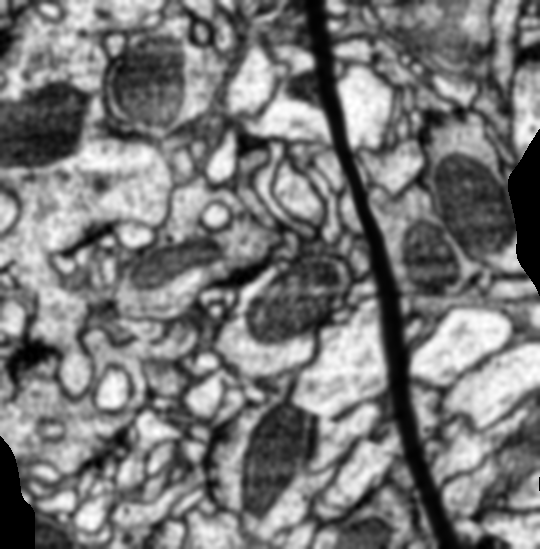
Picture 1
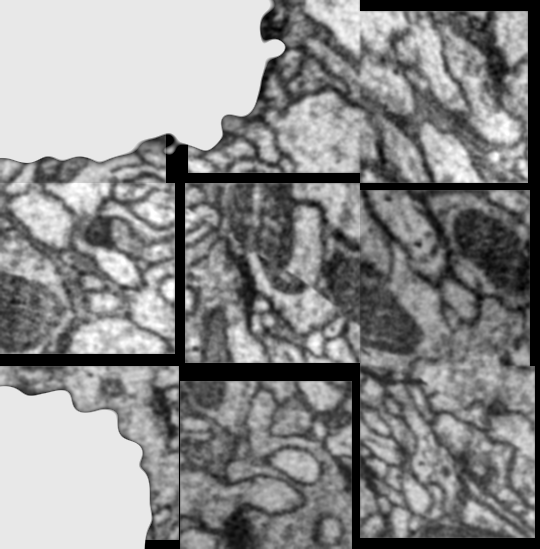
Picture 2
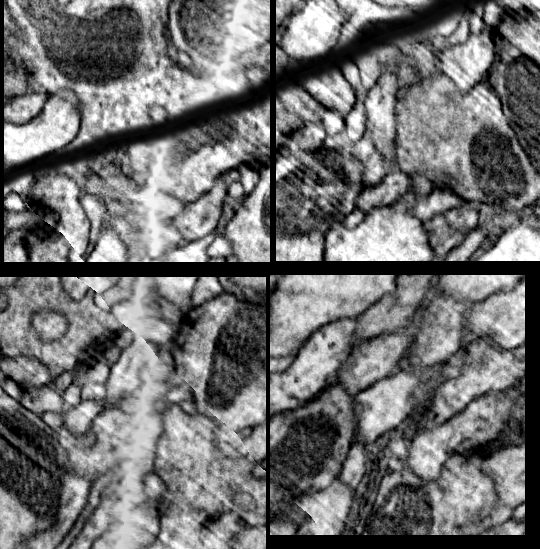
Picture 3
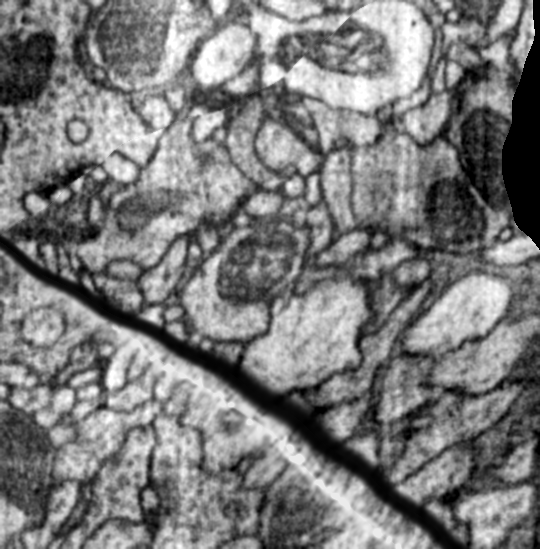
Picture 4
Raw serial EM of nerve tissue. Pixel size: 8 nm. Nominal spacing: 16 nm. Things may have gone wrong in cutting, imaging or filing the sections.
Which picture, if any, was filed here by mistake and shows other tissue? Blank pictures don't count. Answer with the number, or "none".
none

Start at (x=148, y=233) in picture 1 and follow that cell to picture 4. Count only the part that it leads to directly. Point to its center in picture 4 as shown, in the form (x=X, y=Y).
(x=119, y=169)

